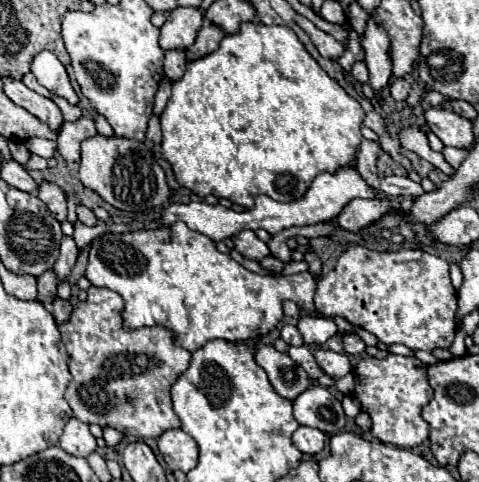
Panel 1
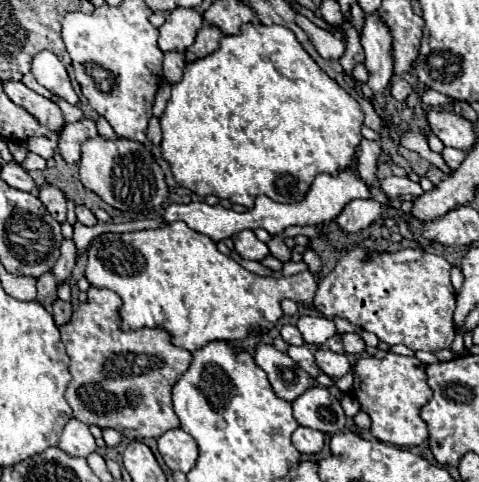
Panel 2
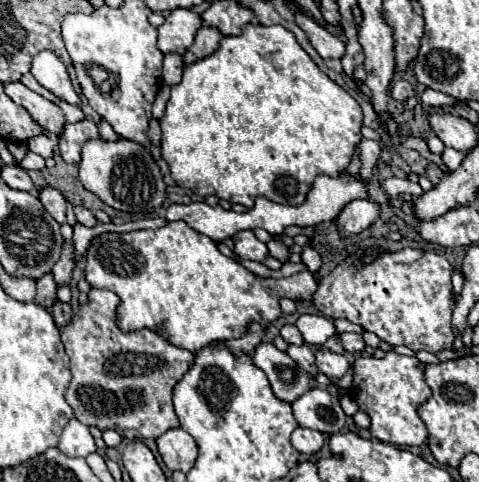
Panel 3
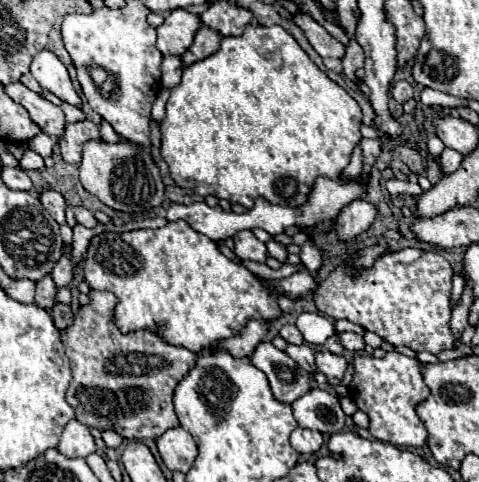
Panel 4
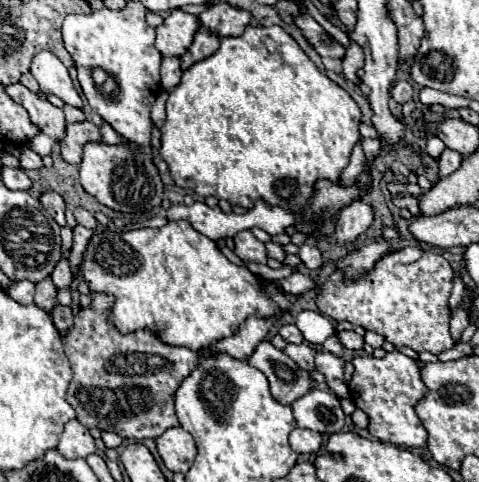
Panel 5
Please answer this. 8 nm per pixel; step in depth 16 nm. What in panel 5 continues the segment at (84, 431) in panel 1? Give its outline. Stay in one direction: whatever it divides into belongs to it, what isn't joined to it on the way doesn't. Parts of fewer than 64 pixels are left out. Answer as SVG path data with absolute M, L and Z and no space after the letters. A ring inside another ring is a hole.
M70 420L64 426L58 452L66 458L86 458L88 454L96 452L94 438L90 436L88 428L84 428L78 420Z

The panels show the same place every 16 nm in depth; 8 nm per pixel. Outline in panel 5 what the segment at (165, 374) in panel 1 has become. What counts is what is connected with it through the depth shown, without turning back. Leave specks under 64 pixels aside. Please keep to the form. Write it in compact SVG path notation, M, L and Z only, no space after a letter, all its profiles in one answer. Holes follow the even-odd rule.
M90 292L90 298L92 304L88 308L80 308L80 312L74 316L74 326L62 336L64 352L70 360L74 374L68 386L68 404L76 410L76 420L86 428L112 430L128 440L158 438L168 428L180 424L174 414L174 392L178 384L196 368L200 352L170 346L150 330L120 334L116 326L110 324L110 310L114 304L114 296L106 292Z

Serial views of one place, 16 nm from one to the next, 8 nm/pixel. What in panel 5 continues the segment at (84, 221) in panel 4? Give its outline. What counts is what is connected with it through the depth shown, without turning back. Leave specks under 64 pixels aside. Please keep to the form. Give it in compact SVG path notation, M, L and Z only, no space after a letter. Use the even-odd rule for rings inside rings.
M74 208L74 216L76 216L76 222L82 224L82 226L86 226L86 228L96 228L98 226L94 214L88 212L88 210L84 210L84 208Z

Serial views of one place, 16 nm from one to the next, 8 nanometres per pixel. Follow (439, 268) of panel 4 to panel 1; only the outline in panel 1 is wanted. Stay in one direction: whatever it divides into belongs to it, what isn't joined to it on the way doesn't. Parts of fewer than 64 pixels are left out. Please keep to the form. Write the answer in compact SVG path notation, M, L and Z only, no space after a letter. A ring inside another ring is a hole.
M348 246L338 258L334 270L318 280L314 306L326 318L336 316L346 318L350 324L374 334L380 342L404 344L410 350L432 352L434 348L450 348L458 330L456 322L458 296L450 282L448 262L434 254L414 248L402 248L396 252L378 252L366 246Z

